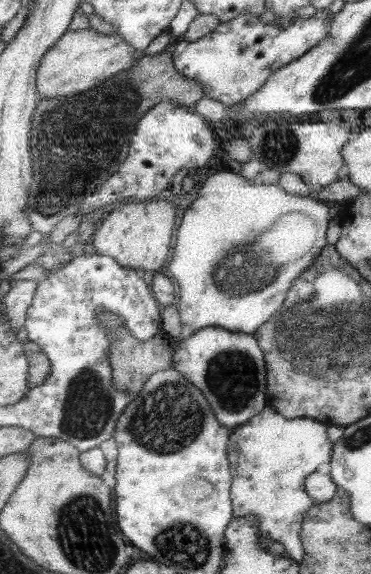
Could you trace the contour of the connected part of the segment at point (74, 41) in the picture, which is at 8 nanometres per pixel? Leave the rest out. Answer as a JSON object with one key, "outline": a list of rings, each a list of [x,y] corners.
{"outline":[[[91,28],[68,29],[43,58],[38,73],[39,97],[56,98],[89,91],[108,77],[134,67],[142,54],[117,32],[102,34]]]}

